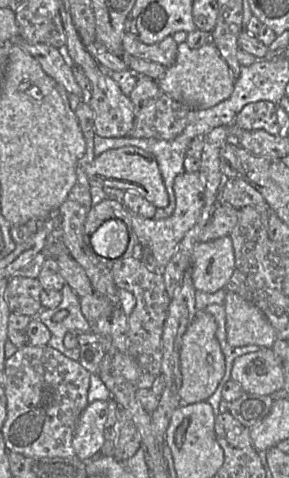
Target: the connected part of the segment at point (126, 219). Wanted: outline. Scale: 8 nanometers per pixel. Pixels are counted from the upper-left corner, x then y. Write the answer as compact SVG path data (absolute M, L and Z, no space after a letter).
M107 197L93 205L84 225L84 242L90 245L90 237L107 220L119 219L126 226L131 226L130 211L118 199Z

